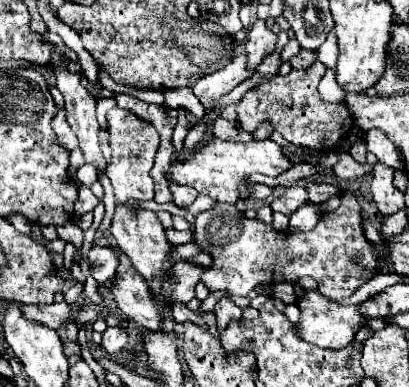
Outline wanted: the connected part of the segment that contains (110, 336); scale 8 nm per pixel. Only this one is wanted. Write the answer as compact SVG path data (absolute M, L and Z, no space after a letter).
M108 327L108 329L102 333L102 343L100 343L100 345L102 345L108 353L116 353L116 351L124 349L126 341L128 341L128 335L126 335L124 329L120 329L120 327Z

